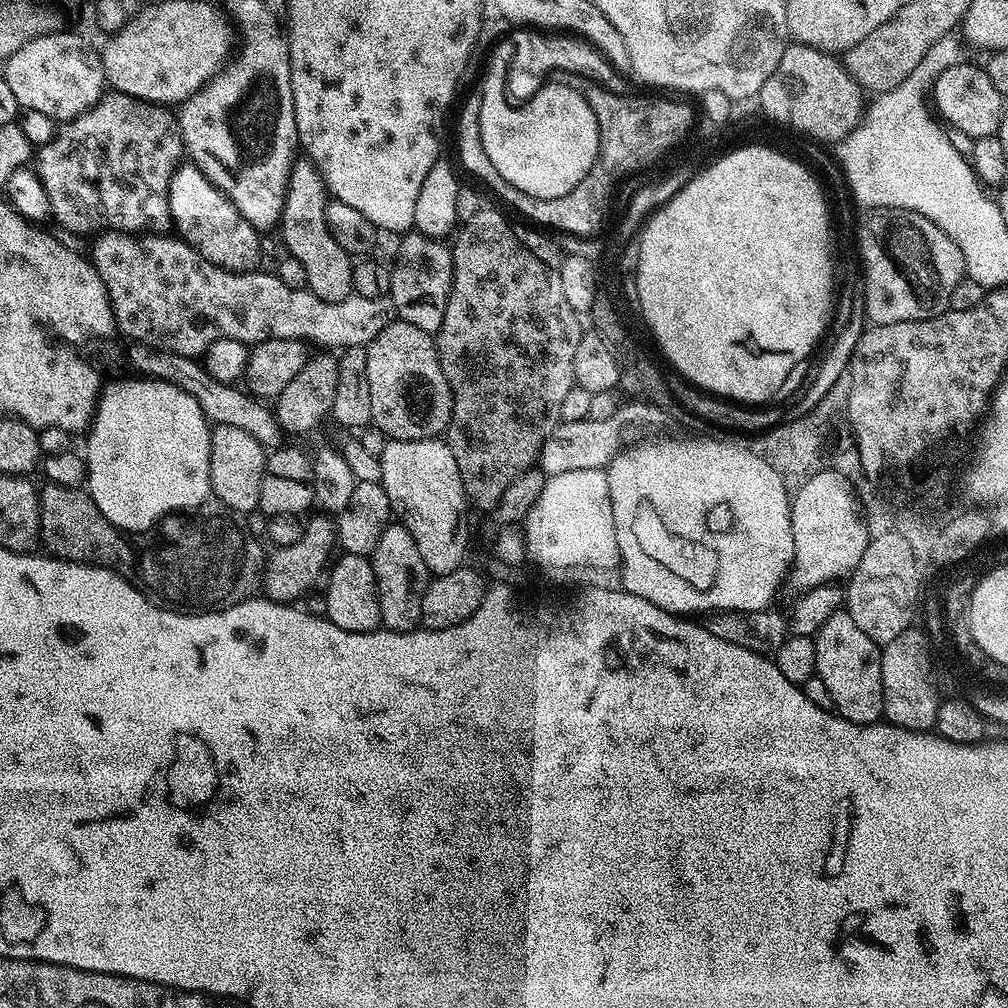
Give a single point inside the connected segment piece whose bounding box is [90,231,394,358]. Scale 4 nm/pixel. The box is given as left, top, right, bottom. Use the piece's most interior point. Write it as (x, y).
(162, 292)

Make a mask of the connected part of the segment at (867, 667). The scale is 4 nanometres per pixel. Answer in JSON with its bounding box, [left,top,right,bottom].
[814,610,884,724]

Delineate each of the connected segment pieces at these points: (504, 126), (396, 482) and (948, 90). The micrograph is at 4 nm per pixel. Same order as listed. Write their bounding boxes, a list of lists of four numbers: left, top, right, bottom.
[[480,67,600,198],[380,439,470,576],[930,64,1006,141]]

